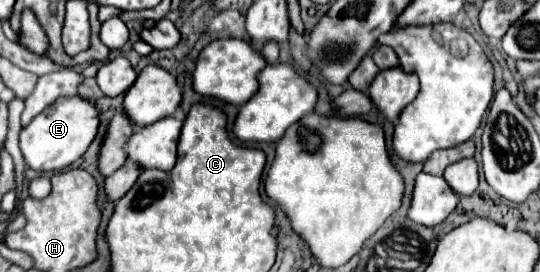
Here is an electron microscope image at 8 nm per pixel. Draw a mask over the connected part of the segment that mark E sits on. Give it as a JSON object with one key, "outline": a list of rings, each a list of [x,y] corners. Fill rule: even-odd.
{"outline":[[[80,96],[60,98],[42,114],[38,114],[26,128],[20,132],[20,150],[28,168],[36,172],[54,172],[76,162],[98,130],[98,108]]]}

